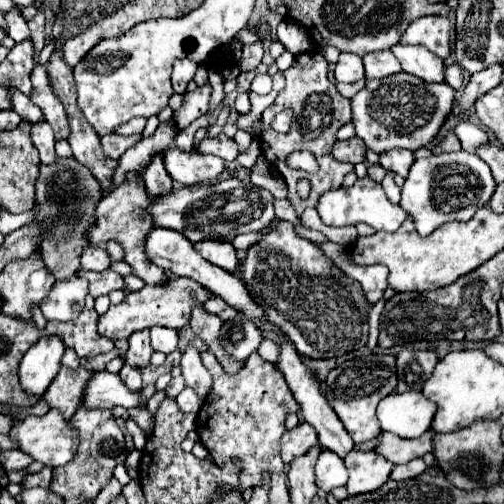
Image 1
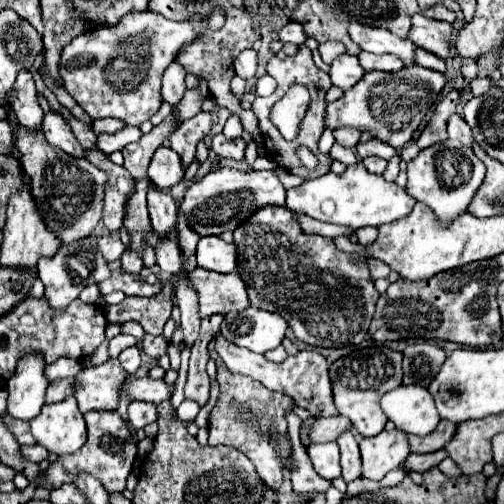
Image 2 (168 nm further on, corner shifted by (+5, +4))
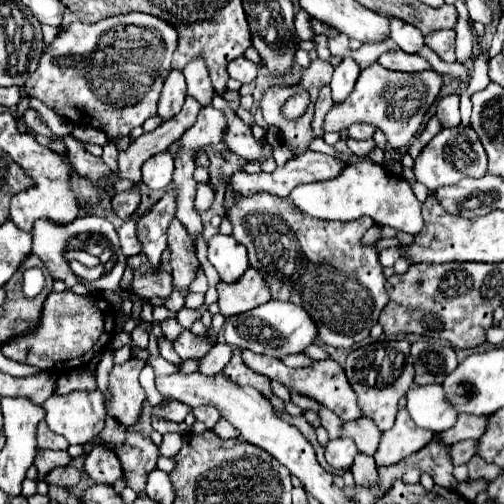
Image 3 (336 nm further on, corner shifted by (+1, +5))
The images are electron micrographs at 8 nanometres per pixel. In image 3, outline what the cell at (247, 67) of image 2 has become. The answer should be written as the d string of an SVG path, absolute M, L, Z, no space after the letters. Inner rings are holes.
M240 56L240 58L236 58L236 60L232 60L232 62L228 64L228 74L230 74L230 78L240 80L242 84L252 82L252 80L256 78L256 72L258 72L258 66L256 66L252 60L244 58L244 56Z

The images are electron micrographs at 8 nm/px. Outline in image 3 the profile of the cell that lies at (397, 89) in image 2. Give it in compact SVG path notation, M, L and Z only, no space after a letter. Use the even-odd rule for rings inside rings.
M372 64L360 72L360 78L352 94L344 102L340 102L340 106L334 104L330 108L324 120L324 132L342 132L350 128L354 122L368 122L386 134L388 144L394 150L400 150L408 146L416 136L424 120L424 114L434 104L440 88L442 88L442 76L436 70L404 74Z

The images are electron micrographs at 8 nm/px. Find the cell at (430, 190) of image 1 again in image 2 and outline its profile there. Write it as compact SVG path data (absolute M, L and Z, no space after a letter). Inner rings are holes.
M452 139L444 143L436 143L432 147L426 147L418 153L416 159L408 163L408 185L406 191L414 199L428 203L428 207L434 209L436 217L442 223L450 223L458 215L462 215L484 181L486 175L486 165L474 155L472 147L464 147Z

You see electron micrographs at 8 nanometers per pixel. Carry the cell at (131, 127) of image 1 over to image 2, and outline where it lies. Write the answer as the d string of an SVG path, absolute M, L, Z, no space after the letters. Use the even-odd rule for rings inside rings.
M98 119L92 123L94 127L94 133L100 135L100 133L116 133L124 127L126 123L124 121L118 121L118 119Z

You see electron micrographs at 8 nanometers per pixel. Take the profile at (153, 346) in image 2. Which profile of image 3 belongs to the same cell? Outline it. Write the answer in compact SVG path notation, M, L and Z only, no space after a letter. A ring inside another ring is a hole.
M182 330L180 336L176 340L172 340L172 346L176 350L176 354L182 358L182 360L188 360L188 358L202 358L210 348L212 348L212 330L208 334L208 338L200 338L200 336L194 336L190 330Z

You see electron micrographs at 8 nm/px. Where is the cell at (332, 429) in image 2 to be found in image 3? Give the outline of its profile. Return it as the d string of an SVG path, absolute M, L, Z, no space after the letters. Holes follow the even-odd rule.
M358 418L356 422L344 422L340 434L342 434L342 438L352 438L356 442L358 450L364 454L370 454L370 456L376 452L380 436L382 436L370 418Z

